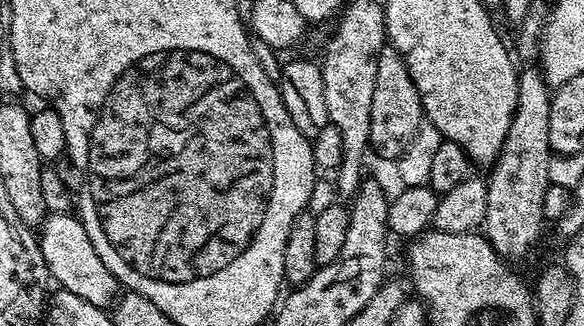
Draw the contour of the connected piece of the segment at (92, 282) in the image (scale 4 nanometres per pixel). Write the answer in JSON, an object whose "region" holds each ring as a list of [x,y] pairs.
{"region":[[[72,212],[49,213],[39,226],[39,240],[49,276],[60,288],[87,299],[87,303],[103,310],[108,310],[116,302],[119,296],[117,276],[109,270],[107,263],[103,263],[103,259],[99,259],[99,251],[91,247],[91,239],[80,216]]]}

